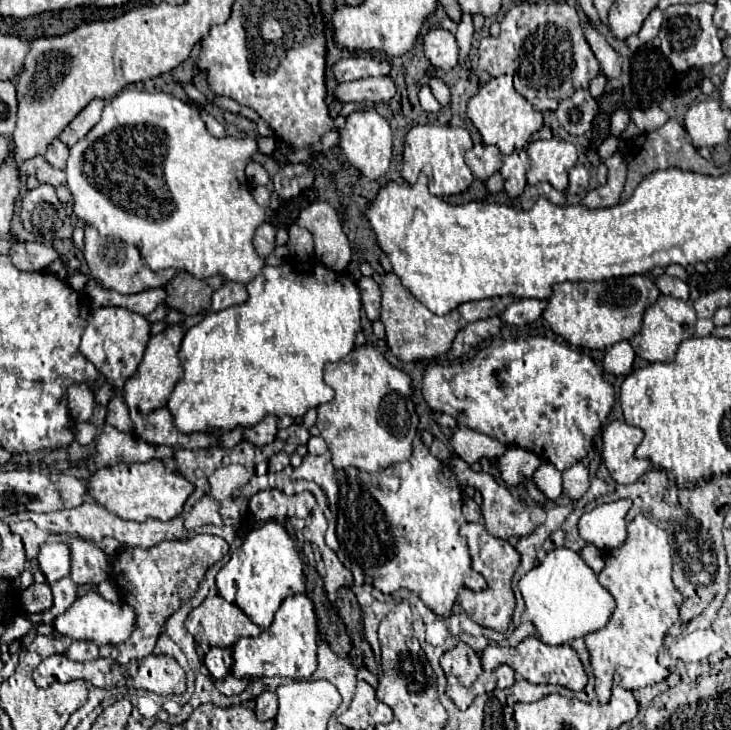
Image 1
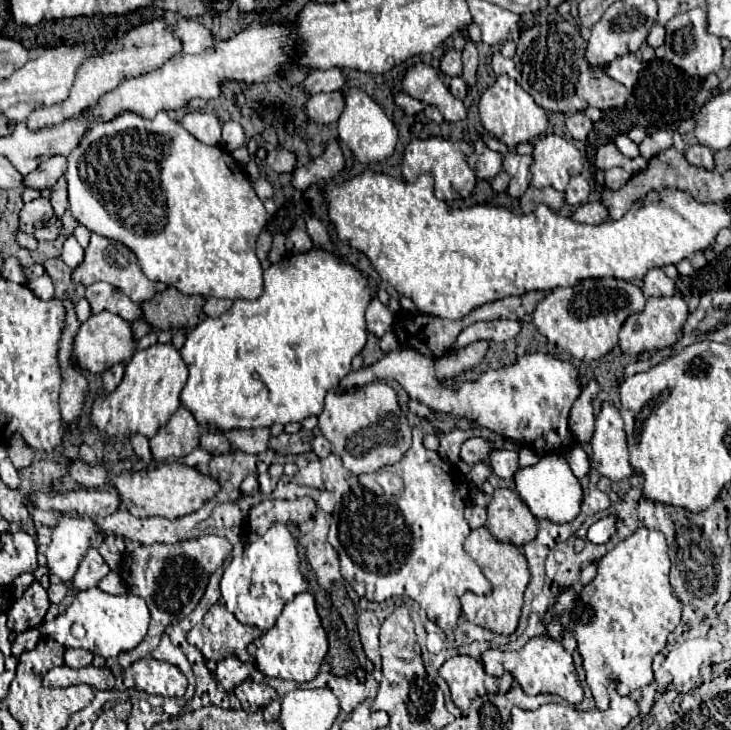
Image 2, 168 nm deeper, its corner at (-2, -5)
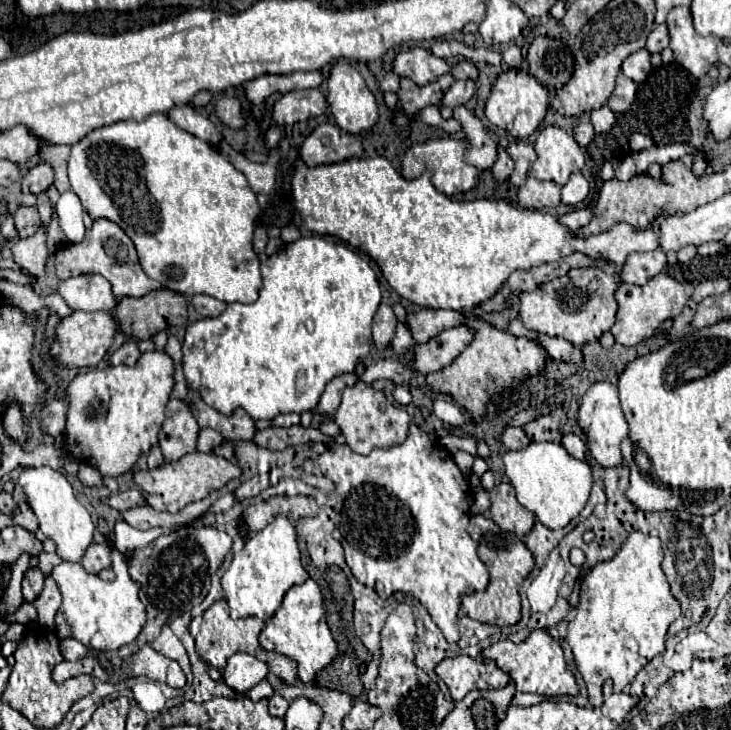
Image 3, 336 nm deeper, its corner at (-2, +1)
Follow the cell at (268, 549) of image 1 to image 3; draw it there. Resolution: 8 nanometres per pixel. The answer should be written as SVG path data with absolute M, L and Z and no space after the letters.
M275 517L263 531L255 533L245 547L233 557L231 567L221 577L225 599L231 607L231 617L259 617L271 619L283 601L283 595L297 583L307 581L309 575L301 565L301 553L297 547L297 535L287 517Z

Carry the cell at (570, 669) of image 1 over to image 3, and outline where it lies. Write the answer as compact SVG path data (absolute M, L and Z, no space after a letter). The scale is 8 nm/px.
M533 631L525 641L497 641L482 653L485 660L493 660L499 669L503 669L515 683L515 687L523 693L539 693L539 695L577 695L579 687L573 673L567 669L561 645L545 631Z

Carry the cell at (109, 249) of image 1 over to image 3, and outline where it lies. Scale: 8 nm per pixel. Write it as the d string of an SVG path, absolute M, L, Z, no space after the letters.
M95 219L93 227L85 233L85 239L81 243L61 245L55 253L55 271L61 281L83 275L83 273L99 273L111 283L117 299L143 297L149 291L161 289L159 281L153 281L143 273L137 253L135 253L135 245L127 237L127 233L119 225L115 225L113 221L107 221L107 219Z

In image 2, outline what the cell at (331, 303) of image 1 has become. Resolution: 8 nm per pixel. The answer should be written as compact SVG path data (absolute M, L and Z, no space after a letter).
M313 249L309 253L289 255L287 259L281 259L279 263L273 263L269 269L265 269L263 275L265 275L265 287L263 287L263 295L259 299L255 299L255 301L237 299L227 313L223 313L217 319L207 317L195 329L191 329L189 335L187 335L187 341L185 341L183 349L181 349L181 357L189 367L189 379L187 379L187 383L185 383L183 391L181 391L181 403L183 403L183 407L187 407L193 413L197 423L205 423L205 425L217 427L221 431L231 431L231 429L271 427L275 423L287 425L291 421L303 421L307 417L311 417L311 415L319 415L319 411L323 411L325 393L339 385L339 381L351 371L353 357L365 347L365 341L367 341L365 309L367 309L367 305L371 301L371 295L369 295L369 289L367 289L367 279L353 265L335 259L335 255L331 255L329 251Z

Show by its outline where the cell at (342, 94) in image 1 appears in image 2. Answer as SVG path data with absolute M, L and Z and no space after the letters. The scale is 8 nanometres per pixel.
M333 91L333 93L317 93L311 95L307 101L307 115L315 123L335 123L345 107L345 93Z

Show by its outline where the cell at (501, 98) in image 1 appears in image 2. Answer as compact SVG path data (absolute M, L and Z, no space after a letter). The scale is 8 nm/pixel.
M499 75L497 81L481 95L479 99L479 119L487 133L491 133L495 139L505 143L509 149L515 149L519 143L531 141L545 133L547 129L547 115L541 107L535 105L529 93L525 93L509 75Z

